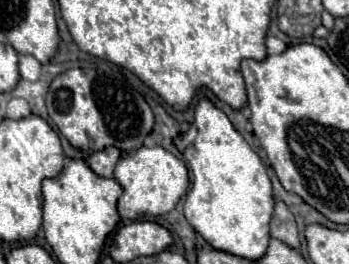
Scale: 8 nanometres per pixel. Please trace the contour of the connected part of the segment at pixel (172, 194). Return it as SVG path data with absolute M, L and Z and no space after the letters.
M159 145L141 147L125 155L115 167L115 179L123 187L123 195L119 197L119 215L133 221L145 215L157 217L173 211L189 187L187 165L181 159L177 159L171 151Z

